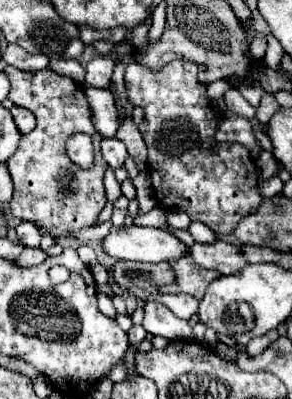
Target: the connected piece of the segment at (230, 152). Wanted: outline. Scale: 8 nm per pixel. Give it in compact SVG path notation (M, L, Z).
M175 59L175 61L171 61L167 67L163 67L163 71L151 71L151 69L147 69L147 67L143 67L143 65L139 65L139 63L133 61L133 63L129 63L127 69L125 69L125 87L127 87L127 95L131 97L133 105L145 109L145 119L143 119L143 123L139 125L139 131L141 131L145 143L147 143L147 151L149 151L147 169L149 169L149 177L151 177L151 183L153 183L153 189L155 189L155 197L157 197L159 205L165 207L165 209L181 209L181 211L185 211L185 213L191 217L191 221L201 221L201 223L205 223L215 235L229 235L229 233L233 233L235 227L237 227L237 223L239 223L243 217L247 217L253 207L259 207L259 203L261 203L261 199L263 199L263 197L259 195L259 191L257 191L257 167L255 167L255 163L251 161L251 155L249 155L247 147L237 145L237 143L225 145L225 143L217 143L217 141L215 141L215 133L217 133L217 125L219 125L219 115L217 115L217 111L207 103L207 89L205 89L205 85L201 85L198 81L197 65L191 63L191 61Z

